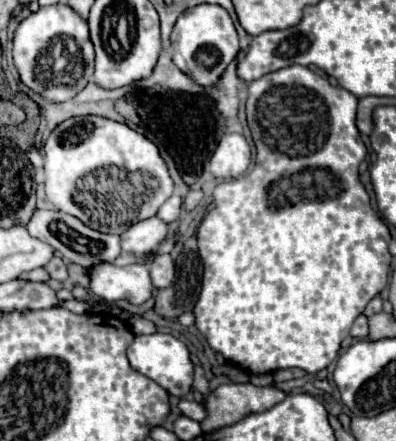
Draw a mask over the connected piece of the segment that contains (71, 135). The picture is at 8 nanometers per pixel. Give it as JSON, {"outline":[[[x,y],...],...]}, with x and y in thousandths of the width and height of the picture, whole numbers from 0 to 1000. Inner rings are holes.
{"outline":[[[202,263],[177,268],[136,290],[111,327],[116,345],[116,444],[157,481],[202,494],[217,512],[263,526],[263,531],[308,531],[338,499],[394,490],[399,472],[434,444],[439,413],[429,404],[424,376],[404,354],[399,331],[374,317],[364,304],[333,295],[313,277],[273,272],[258,263]],[[293,376],[298,385],[247,385]]]}

